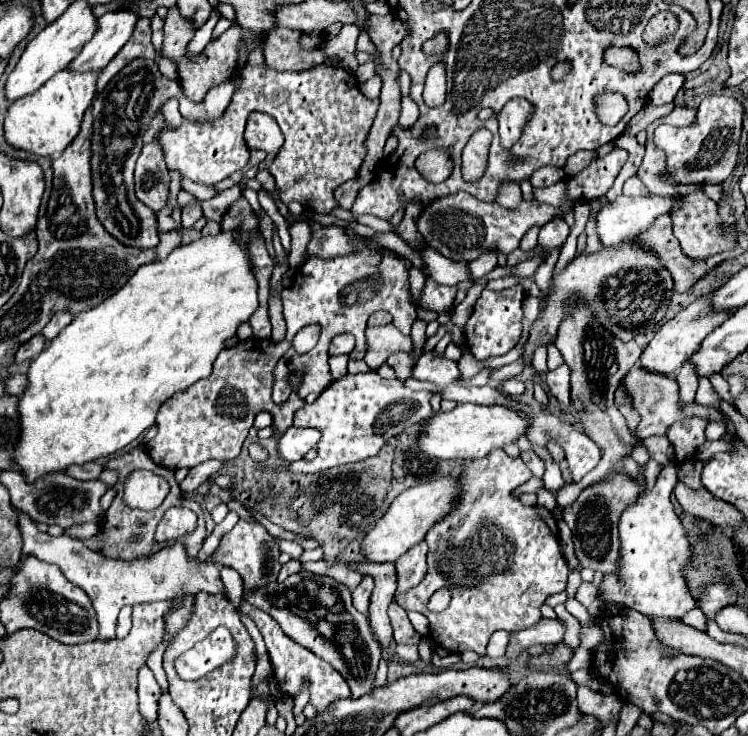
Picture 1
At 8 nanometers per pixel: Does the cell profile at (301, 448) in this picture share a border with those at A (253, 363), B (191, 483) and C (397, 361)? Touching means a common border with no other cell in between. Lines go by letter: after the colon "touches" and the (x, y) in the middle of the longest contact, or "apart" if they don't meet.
A: touches (285, 432)
B: apart
C: apart

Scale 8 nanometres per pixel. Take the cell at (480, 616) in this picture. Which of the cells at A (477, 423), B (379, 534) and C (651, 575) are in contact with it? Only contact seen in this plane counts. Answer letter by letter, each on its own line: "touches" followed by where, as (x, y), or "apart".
A: touches (485, 456)
B: touches (452, 511)
C: apart

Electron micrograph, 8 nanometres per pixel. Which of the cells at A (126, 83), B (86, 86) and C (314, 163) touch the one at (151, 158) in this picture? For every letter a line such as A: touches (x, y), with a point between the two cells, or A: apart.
A: touches (134, 183)
B: apart
C: touches (162, 148)

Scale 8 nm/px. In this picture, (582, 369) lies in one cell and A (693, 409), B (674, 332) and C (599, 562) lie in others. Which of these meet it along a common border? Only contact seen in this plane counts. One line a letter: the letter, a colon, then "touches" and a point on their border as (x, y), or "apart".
A: touches (628, 370)
B: touches (640, 355)
C: touches (588, 487)

